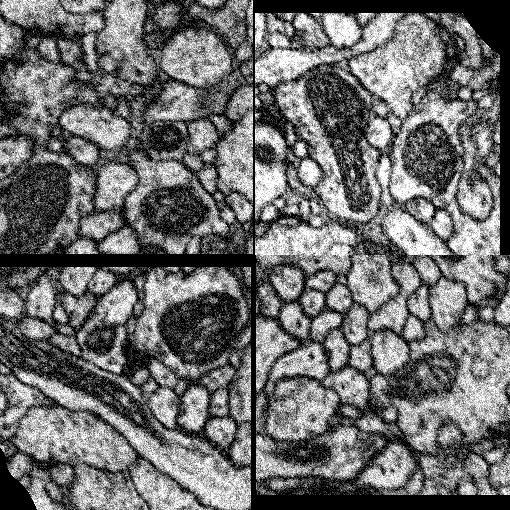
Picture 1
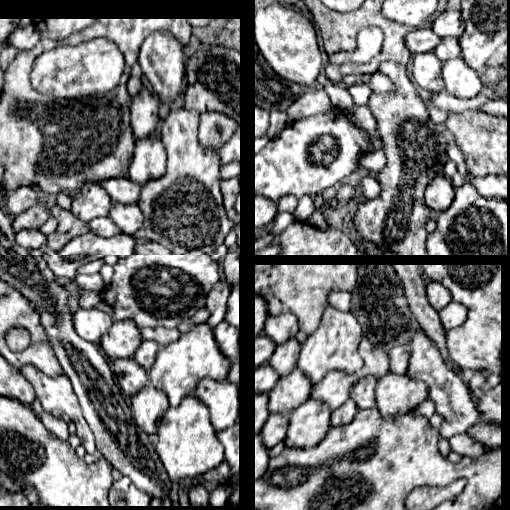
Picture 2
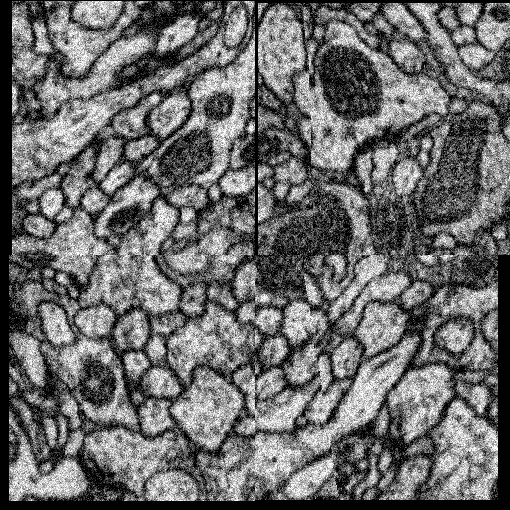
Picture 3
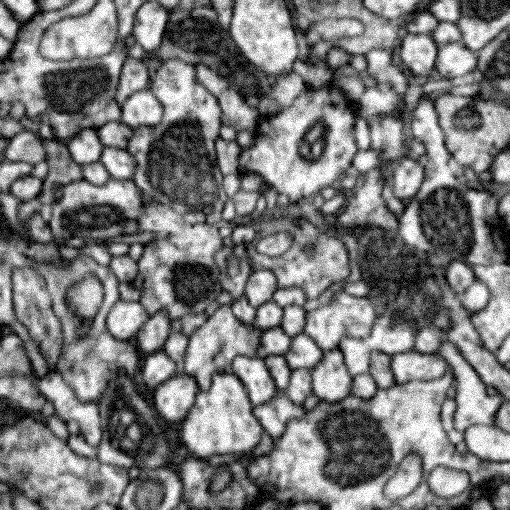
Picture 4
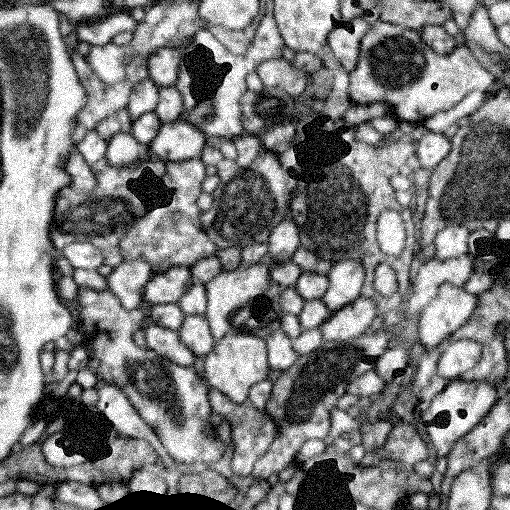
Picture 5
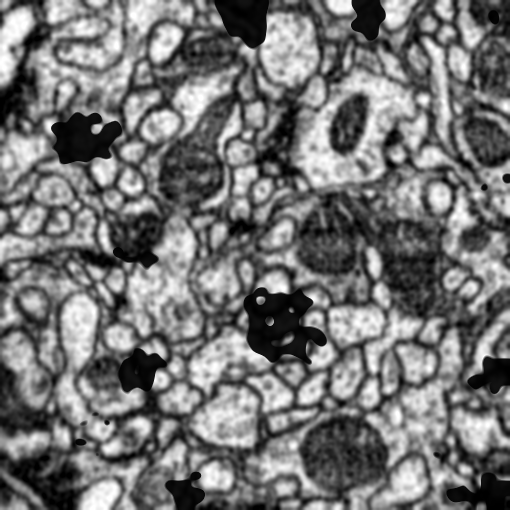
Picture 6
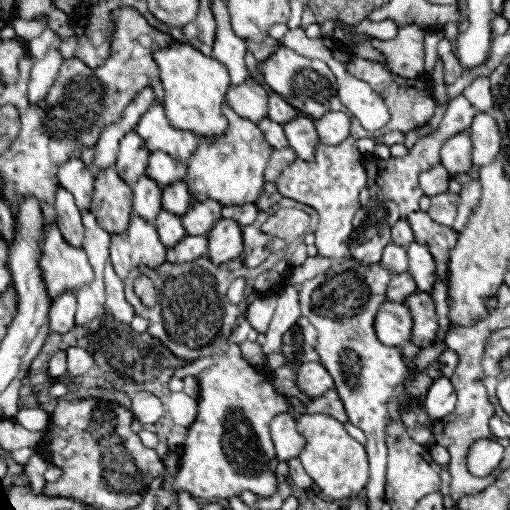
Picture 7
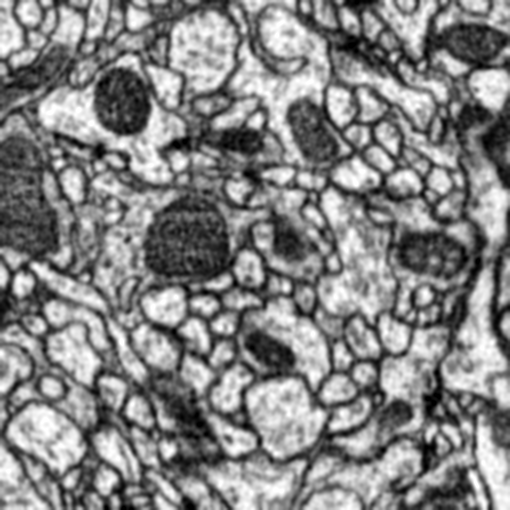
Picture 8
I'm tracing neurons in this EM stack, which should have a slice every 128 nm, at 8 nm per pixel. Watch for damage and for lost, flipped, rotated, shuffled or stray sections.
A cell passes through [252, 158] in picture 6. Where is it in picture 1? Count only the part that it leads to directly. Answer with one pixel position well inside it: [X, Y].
[207, 175]

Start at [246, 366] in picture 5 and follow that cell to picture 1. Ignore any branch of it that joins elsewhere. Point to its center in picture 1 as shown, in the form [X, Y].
[318, 404]

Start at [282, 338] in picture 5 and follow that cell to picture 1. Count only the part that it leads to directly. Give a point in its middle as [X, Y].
[310, 359]

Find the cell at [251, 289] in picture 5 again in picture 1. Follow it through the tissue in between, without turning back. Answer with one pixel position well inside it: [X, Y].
[265, 344]

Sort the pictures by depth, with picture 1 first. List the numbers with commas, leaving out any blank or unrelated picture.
1, 2, 4, 6, 7, 3, 8, 5

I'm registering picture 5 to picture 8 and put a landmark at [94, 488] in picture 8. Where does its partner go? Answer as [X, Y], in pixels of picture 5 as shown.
[405, 453]

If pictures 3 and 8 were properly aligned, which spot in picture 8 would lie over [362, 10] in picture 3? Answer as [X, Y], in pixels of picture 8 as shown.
[115, 35]

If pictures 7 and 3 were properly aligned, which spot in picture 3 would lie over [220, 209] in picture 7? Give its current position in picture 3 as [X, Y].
[235, 317]

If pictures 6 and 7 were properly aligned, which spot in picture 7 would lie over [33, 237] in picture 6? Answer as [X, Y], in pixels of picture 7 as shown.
[445, 150]

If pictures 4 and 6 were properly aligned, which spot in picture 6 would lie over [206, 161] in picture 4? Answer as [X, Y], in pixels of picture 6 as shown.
[217, 163]

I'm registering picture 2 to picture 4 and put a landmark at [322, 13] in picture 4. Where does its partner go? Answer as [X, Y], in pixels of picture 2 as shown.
[344, 28]

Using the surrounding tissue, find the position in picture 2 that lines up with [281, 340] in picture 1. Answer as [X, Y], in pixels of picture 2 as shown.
[204, 366]

